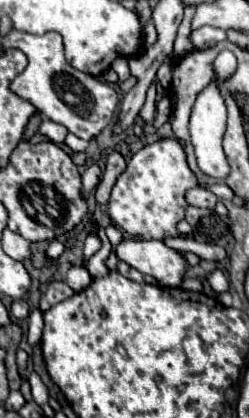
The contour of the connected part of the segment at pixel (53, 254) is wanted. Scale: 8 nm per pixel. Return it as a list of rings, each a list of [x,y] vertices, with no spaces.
[[[52,240],[50,246],[48,246],[48,250],[46,250],[46,258],[48,260],[58,260],[64,252],[66,252],[66,244],[60,242],[60,240]]]

